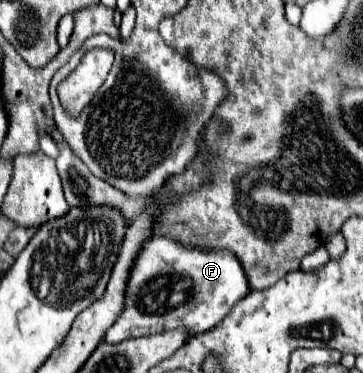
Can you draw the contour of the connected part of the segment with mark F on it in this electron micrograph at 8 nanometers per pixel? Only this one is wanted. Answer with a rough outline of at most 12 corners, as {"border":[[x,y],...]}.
{"border":[[147,240],[105,342],[195,338],[249,292],[233,252]]}

